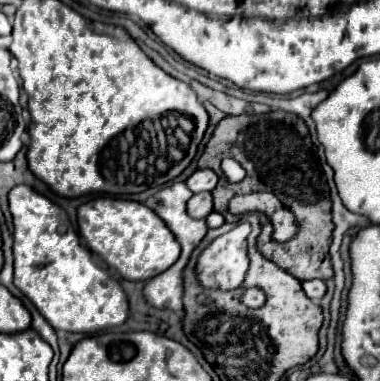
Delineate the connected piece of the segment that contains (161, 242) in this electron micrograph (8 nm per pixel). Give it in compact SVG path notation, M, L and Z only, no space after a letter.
M98 195L77 209L77 225L87 247L127 281L147 281L179 259L181 249L177 239L165 221L143 203Z

